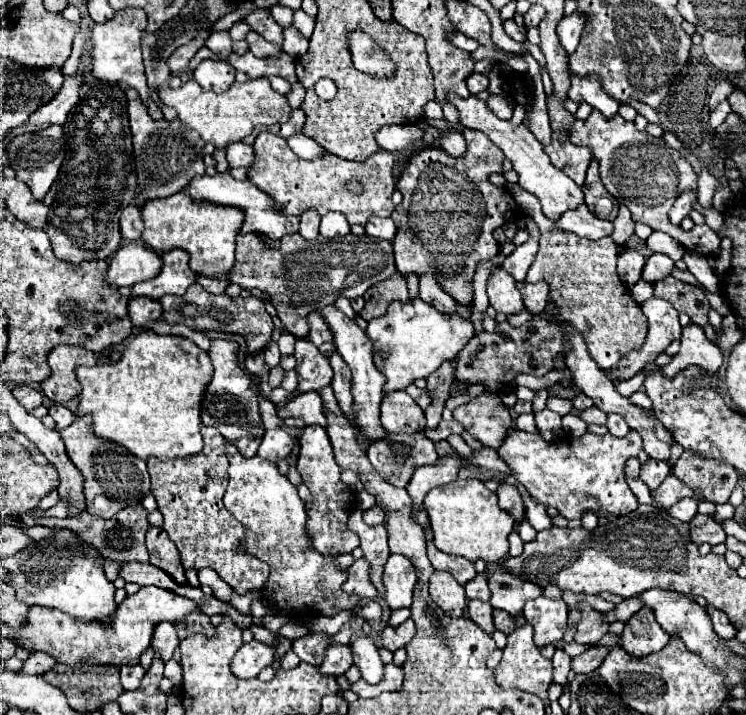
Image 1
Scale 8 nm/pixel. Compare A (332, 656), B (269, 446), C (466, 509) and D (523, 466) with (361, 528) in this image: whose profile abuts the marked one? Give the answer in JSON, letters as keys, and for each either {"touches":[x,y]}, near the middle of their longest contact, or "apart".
{"A":"apart","B":"apart","C":"apart","D":"apart"}

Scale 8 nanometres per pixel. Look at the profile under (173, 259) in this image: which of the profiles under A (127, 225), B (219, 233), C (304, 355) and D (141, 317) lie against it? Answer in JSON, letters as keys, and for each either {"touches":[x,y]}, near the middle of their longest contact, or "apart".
{"A":"apart","B":{"touches":[188,256]},"C":"apart","D":{"touches":[145,295]}}

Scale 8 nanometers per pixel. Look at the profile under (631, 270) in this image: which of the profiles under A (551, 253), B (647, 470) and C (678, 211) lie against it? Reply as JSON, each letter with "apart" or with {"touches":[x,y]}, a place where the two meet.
{"A":{"touches":[618,274]},"B":"apart","C":"apart"}

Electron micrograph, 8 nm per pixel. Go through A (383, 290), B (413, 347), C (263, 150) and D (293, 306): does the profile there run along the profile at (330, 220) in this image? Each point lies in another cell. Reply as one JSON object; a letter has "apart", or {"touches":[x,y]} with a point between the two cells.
{"A":"apart","B":"apart","C":{"touches":[340,213]},"D":{"touches":[333,237]}}

